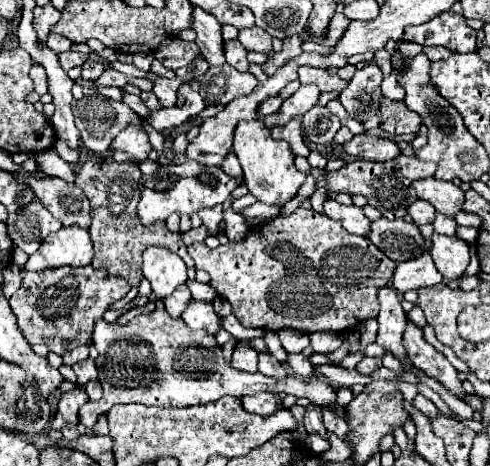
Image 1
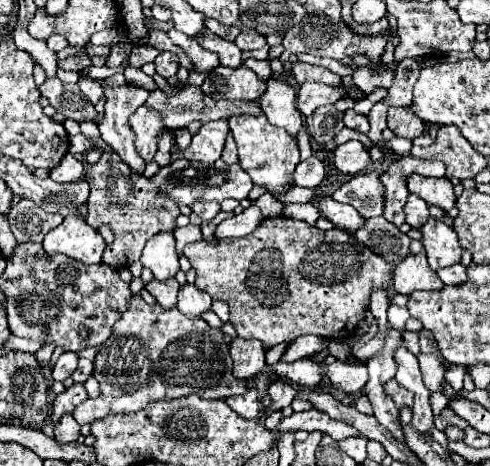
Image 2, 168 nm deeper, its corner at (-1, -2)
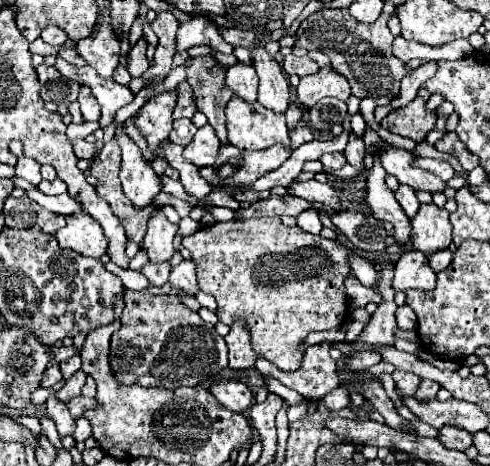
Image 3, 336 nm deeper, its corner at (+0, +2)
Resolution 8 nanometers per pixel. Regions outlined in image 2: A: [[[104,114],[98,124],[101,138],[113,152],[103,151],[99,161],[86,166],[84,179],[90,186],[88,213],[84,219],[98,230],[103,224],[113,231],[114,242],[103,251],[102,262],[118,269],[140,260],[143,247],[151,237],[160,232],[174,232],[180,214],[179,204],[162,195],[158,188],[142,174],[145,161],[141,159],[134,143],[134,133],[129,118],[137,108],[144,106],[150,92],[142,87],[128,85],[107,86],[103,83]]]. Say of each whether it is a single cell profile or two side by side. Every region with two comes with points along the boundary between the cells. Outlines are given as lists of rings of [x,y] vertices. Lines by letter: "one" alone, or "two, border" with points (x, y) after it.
A: two, border (113, 151), (134, 172), (141, 175)

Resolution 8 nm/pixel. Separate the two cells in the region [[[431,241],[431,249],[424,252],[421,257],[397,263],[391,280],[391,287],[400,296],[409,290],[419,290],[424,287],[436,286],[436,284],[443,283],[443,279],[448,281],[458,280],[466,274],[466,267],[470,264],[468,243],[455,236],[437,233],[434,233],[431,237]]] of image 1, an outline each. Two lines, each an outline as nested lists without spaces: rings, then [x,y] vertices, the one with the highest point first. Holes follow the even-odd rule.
[[[434,233],[431,237],[432,247],[429,250],[433,264],[442,273],[443,279],[448,281],[458,280],[466,274],[466,267],[470,264],[469,245],[464,240],[455,236]]]
[[[426,251],[419,258],[397,263],[391,287],[401,296],[409,290],[419,290],[441,283],[442,273],[436,269],[429,251]]]

